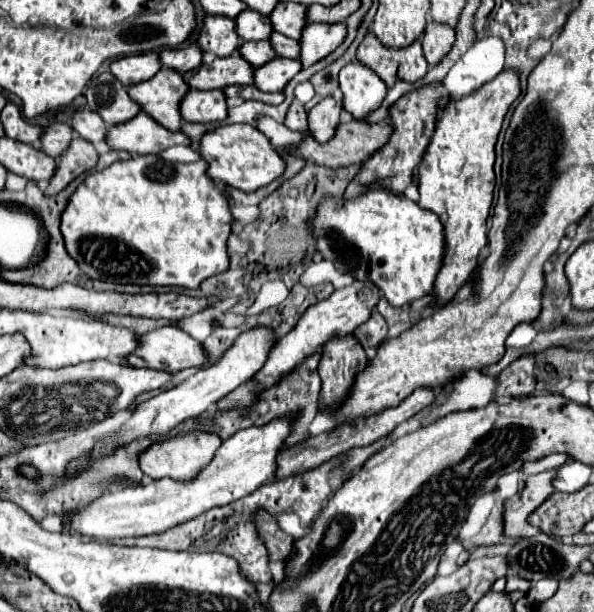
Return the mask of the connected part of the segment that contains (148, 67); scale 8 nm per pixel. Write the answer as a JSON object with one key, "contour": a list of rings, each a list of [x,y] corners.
{"contour":[[[151,51],[151,53],[141,53],[141,55],[129,55],[123,59],[117,59],[111,63],[111,73],[125,85],[131,87],[135,83],[147,81],[151,79],[159,69],[161,69],[161,61],[159,61],[159,53]]]}

